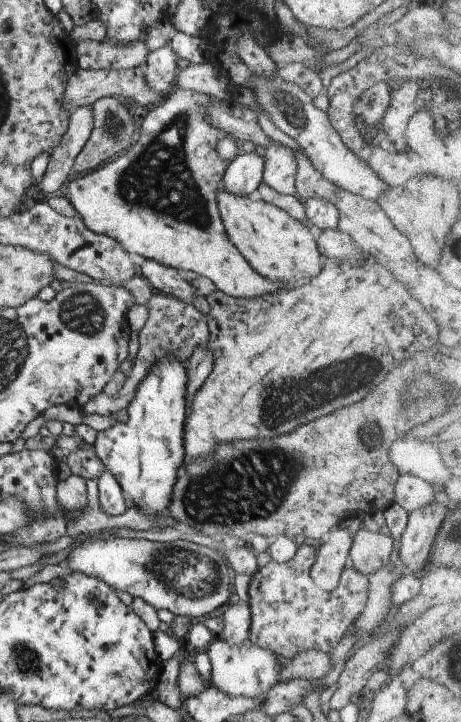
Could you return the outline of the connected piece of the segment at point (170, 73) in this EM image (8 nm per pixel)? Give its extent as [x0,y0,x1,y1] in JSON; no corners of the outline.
[144,45,178,95]

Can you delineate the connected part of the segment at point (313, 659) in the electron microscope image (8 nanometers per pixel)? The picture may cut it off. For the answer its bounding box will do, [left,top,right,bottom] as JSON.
[280,649,333,681]

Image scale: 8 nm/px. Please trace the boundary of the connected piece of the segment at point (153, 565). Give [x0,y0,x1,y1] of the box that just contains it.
[68,536,234,618]

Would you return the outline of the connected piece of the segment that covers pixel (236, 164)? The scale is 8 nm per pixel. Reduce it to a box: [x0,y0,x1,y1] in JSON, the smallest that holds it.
[220,152,263,197]

